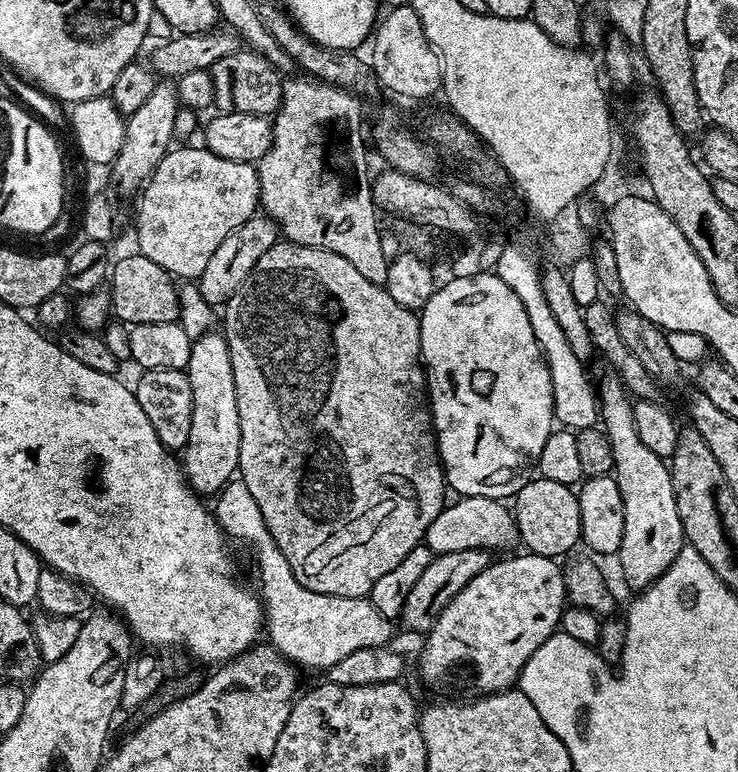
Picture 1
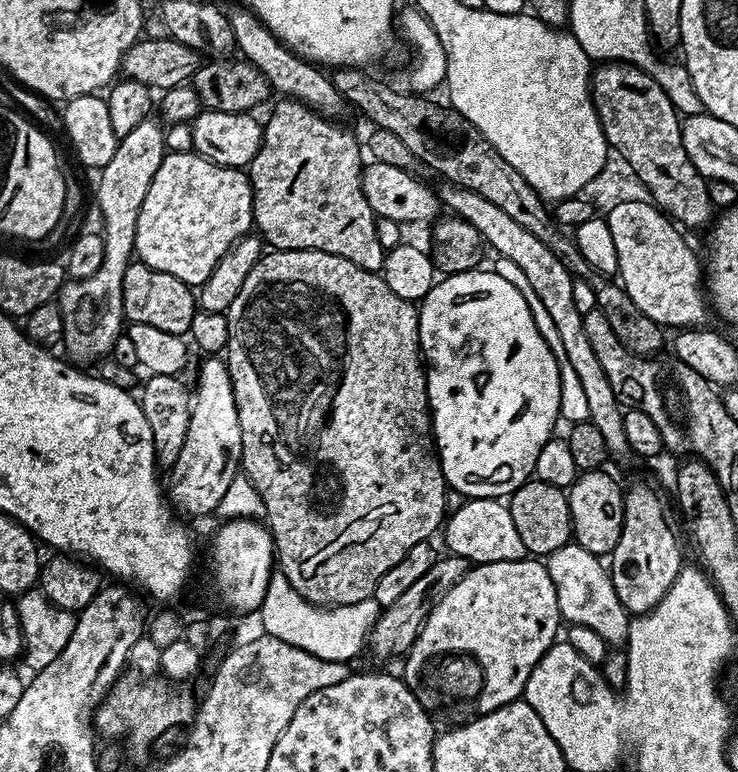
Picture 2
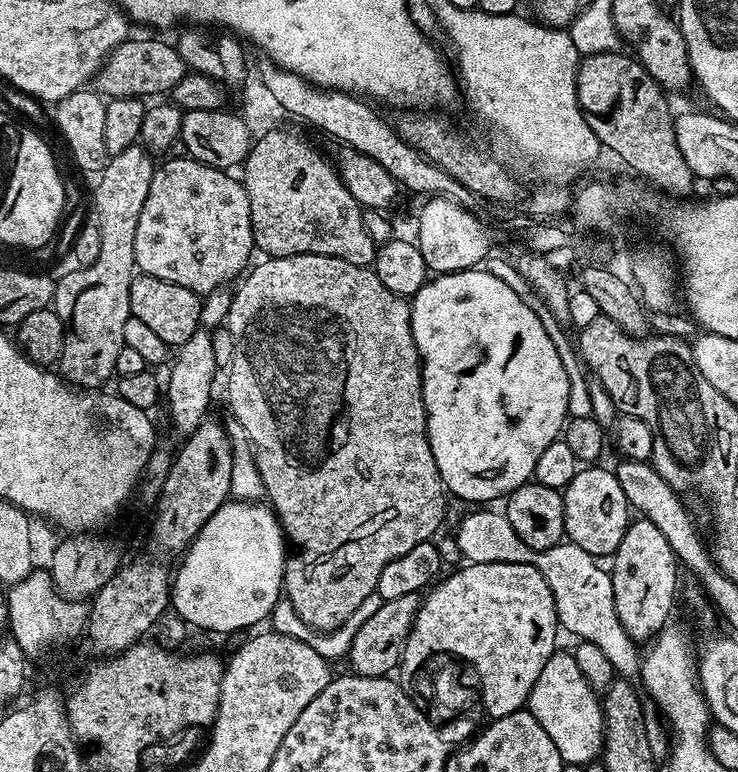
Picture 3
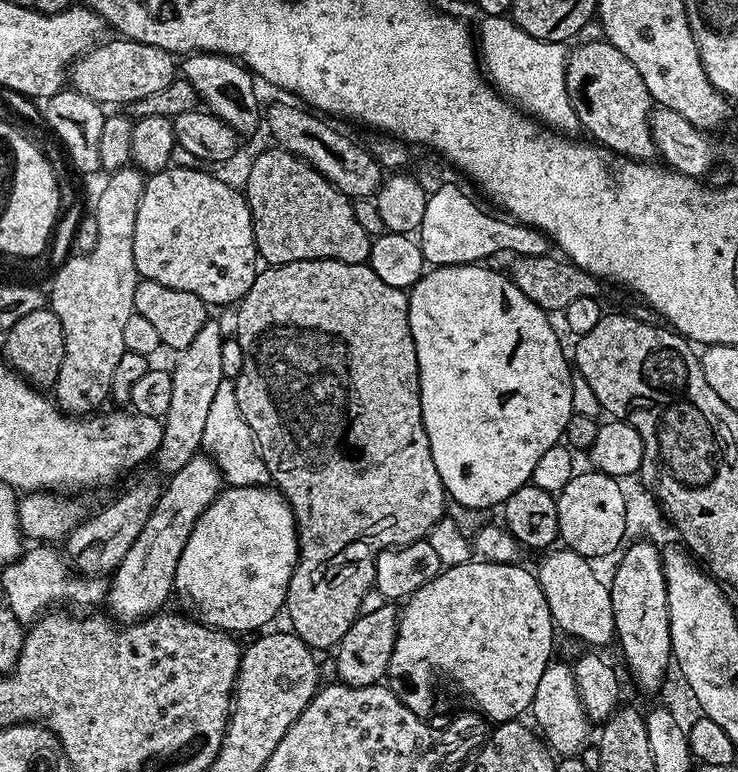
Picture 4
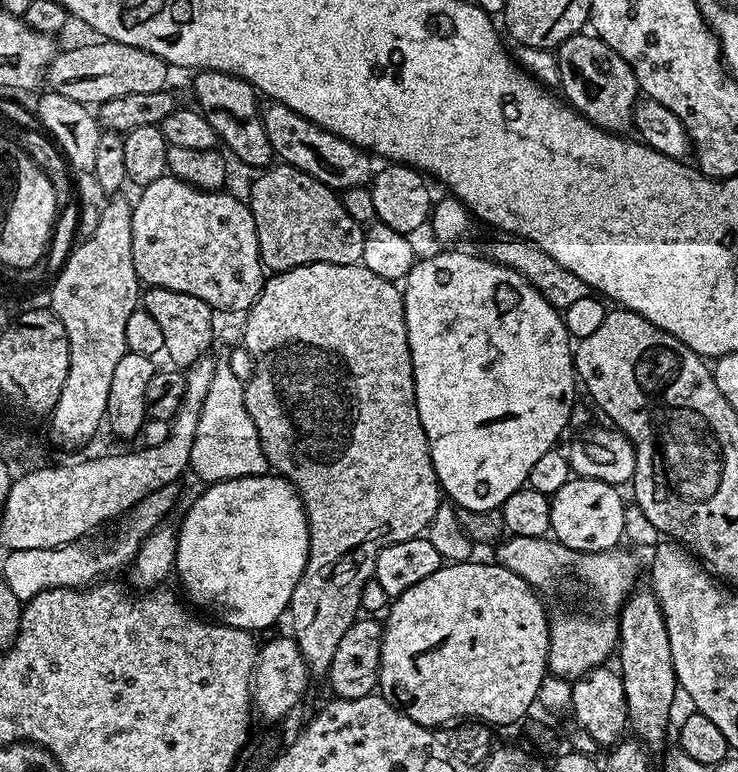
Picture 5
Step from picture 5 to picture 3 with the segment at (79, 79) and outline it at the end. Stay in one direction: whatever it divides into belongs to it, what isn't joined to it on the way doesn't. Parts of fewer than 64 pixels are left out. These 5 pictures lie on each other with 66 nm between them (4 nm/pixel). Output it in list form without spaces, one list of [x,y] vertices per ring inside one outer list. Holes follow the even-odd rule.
[[[129,38],[112,49],[94,75],[94,88],[104,98],[124,98],[135,96],[149,98],[159,92],[171,93],[172,87],[182,82],[186,65],[178,54],[175,43],[164,40],[135,40]]]

